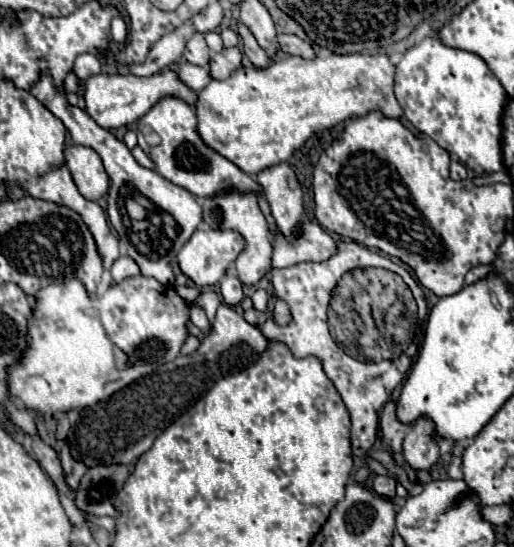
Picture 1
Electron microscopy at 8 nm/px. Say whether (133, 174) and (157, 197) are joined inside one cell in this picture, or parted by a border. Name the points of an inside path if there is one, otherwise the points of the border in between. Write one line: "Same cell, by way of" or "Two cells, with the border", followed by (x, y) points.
Same cell, by way of (143, 189)

